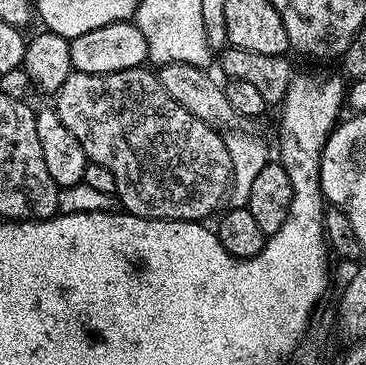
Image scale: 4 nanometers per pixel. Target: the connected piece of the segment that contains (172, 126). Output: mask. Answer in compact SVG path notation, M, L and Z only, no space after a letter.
M147 67L130 69L129 71L113 71L112 73L76 73L73 71L69 75L69 79L65 79L65 83L61 83L58 93L54 94L53 108L57 111L57 115L61 115L61 123L65 123L65 127L69 127L69 131L73 131L73 135L77 135L77 143L81 143L88 162L101 167L109 167L109 171L113 171L114 196L117 198L118 204L135 217L150 217L153 221L197 221L203 223L208 220L206 217L210 213L216 212L215 214L218 214L220 212L219 204L228 200L231 187L231 160L226 140L221 136L220 130L207 125L189 111L185 111L185 107L178 105L161 87L158 76L152 70L150 73Z

